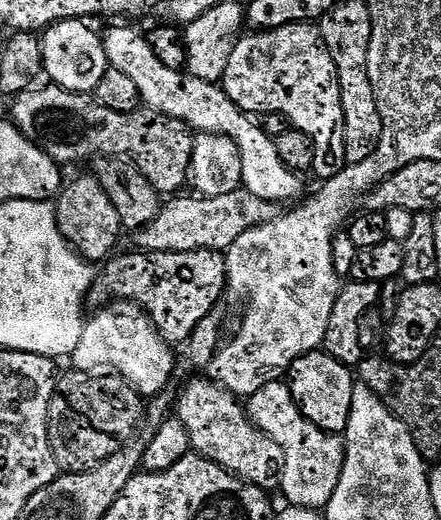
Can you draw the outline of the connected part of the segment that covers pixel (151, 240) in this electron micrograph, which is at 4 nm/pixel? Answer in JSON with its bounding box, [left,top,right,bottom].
[133,189,280,252]

